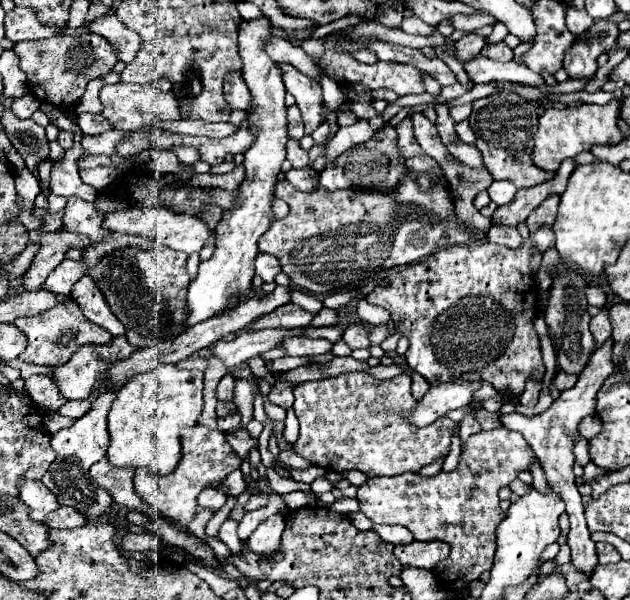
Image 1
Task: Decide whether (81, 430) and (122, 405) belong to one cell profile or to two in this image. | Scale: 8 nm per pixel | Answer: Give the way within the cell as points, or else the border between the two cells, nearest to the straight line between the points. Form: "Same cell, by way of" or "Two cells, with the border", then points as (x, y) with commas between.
Two cells, with the border (106, 457), (108, 445), (110, 445), (110, 434), (107, 430), (107, 416), (109, 415), (116, 393)

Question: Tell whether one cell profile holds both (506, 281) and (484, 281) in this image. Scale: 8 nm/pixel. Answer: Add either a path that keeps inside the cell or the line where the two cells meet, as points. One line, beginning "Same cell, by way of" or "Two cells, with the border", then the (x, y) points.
Same cell, by way of (493, 274)

